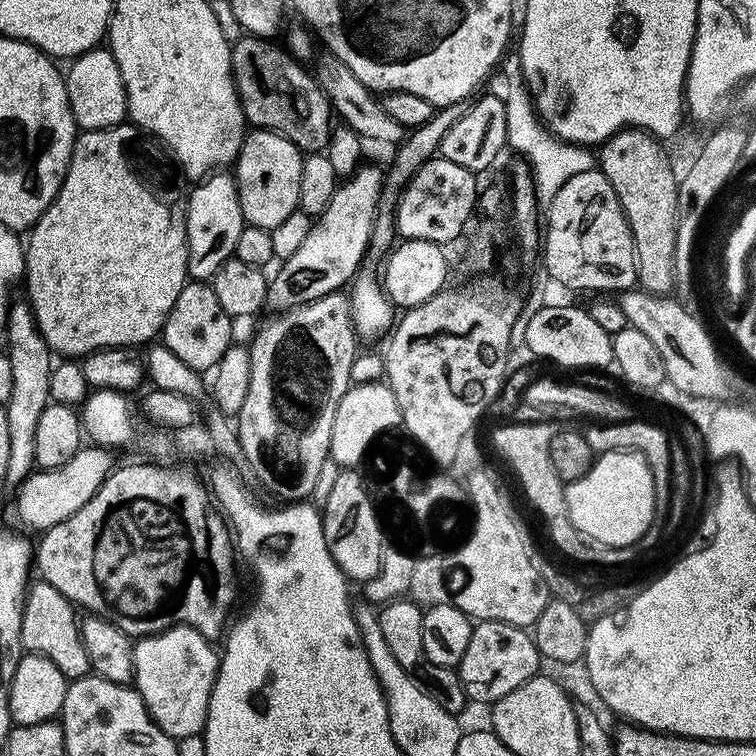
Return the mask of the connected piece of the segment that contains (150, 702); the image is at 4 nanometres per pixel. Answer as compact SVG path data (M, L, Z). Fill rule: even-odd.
M175 624L164 632L152 636L141 636L132 645L134 654L134 687L139 692L146 710L152 715L155 724L167 736L184 742L187 736L199 737L204 731L208 717L208 707L212 697L212 687L216 685L216 674L220 670L220 656L212 649L213 645L198 630L184 624Z

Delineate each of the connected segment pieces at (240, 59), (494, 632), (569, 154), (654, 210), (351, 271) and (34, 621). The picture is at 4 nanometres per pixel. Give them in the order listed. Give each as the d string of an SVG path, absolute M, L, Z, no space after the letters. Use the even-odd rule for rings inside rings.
M245 35L232 45L232 80L244 111L244 119L253 129L278 132L300 149L311 154L328 147L334 127L334 111L327 97L301 61L268 38Z
M481 620L470 634L470 646L462 654L459 666L460 681L469 701L491 706L506 698L510 690L518 690L522 682L541 671L542 657L536 648L535 639L525 629L510 626L506 622Z
M516 52L507 53L500 64L503 70L508 90L504 93L506 108L507 145L526 156L525 161L532 170L532 178L535 182L535 196L537 207L547 210L550 202L554 200L558 190L574 177L575 174L591 171L596 164L595 155L587 147L571 144L565 140L559 140L549 132L541 123L536 114L535 104L527 93L527 85L520 73L520 55Z
M624 128L615 132L598 148L598 168L614 186L618 202L634 238L636 279L643 291L668 294L675 278L675 232L678 214L678 188L669 153L659 139L643 128Z
M361 166L337 187L330 206L312 222L310 235L302 246L279 265L276 277L268 286L269 309L277 313L287 312L306 302L314 302L331 292L341 291L351 285L368 255L368 243L380 205L380 192L384 189L385 173L376 168Z
M43 578L37 579L29 587L24 598L22 614L22 634L20 643L25 653L34 656L45 656L62 670L65 680L71 682L89 675L92 663L84 640L80 637L80 620L76 616L77 609L71 600L64 597L50 582Z

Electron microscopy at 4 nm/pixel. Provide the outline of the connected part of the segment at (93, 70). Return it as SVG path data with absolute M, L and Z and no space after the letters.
M97 46L81 56L75 57L66 68L64 85L68 91L70 110L76 119L77 129L85 132L117 128L125 123L128 116L128 99L126 86L122 82L122 70L118 70L118 62L112 57L107 47Z

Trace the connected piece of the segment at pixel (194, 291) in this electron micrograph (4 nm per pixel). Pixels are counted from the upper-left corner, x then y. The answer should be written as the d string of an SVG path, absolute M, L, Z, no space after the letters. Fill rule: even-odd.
M189 282L185 284L182 294L178 294L178 302L174 302L174 310L170 310L166 318L162 344L177 355L186 366L204 374L215 369L222 354L226 354L226 350L232 347L232 324L233 317L228 316L226 310L222 310L218 303L218 294L214 294L211 283Z

